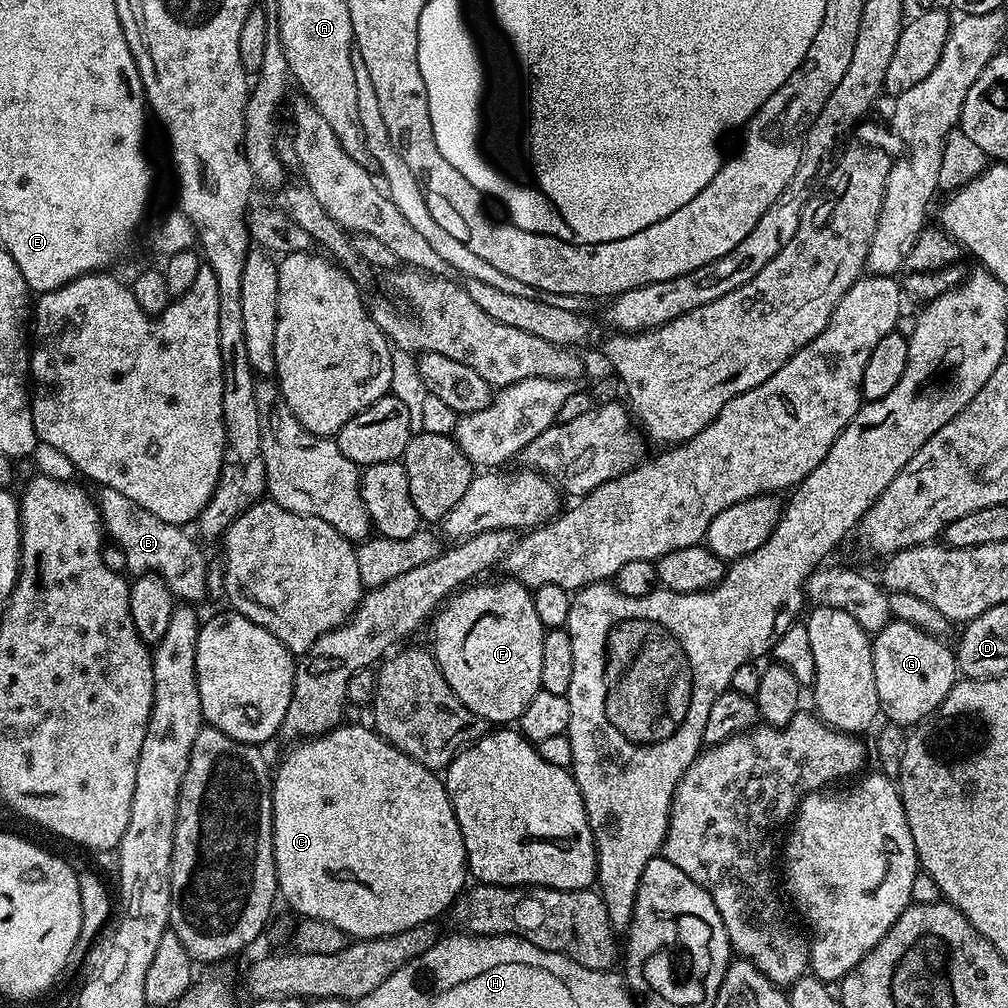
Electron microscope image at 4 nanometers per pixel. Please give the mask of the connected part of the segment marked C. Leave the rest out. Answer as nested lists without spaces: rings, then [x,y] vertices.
[[[341,723],[338,728],[331,728],[324,736],[314,736],[303,739],[296,745],[286,756],[280,760],[280,765],[275,765],[274,775],[272,776],[272,845],[274,846],[274,862],[276,863],[276,887],[279,895],[284,896],[284,900],[297,913],[297,917],[306,920],[317,920],[318,922],[330,922],[330,926],[338,926],[338,930],[342,930],[350,938],[356,940],[369,940],[370,938],[382,938],[386,934],[398,934],[402,930],[410,930],[419,924],[431,924],[439,921],[439,916],[449,911],[452,905],[456,903],[457,896],[465,891],[466,883],[469,879],[470,873],[468,871],[468,855],[466,854],[466,846],[462,842],[462,830],[458,826],[458,818],[452,809],[452,803],[448,797],[448,792],[444,788],[443,779],[433,769],[422,766],[418,762],[414,762],[414,758],[410,758],[402,750],[394,748],[390,742],[386,742],[375,732],[371,727],[364,728],[363,723],[346,724]]]

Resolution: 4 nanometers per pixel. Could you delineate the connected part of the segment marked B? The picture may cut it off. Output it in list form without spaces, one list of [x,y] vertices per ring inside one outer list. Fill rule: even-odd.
[[[100,488],[98,507],[102,527],[107,539],[120,547],[124,555],[124,564],[132,574],[155,572],[170,586],[172,595],[180,602],[196,602],[209,595],[206,574],[209,557],[191,540],[184,536],[185,529],[179,524],[162,522],[162,518],[154,518],[150,510],[142,510],[138,502],[118,494],[118,490]],[[100,494],[100,496],[99,496]]]

